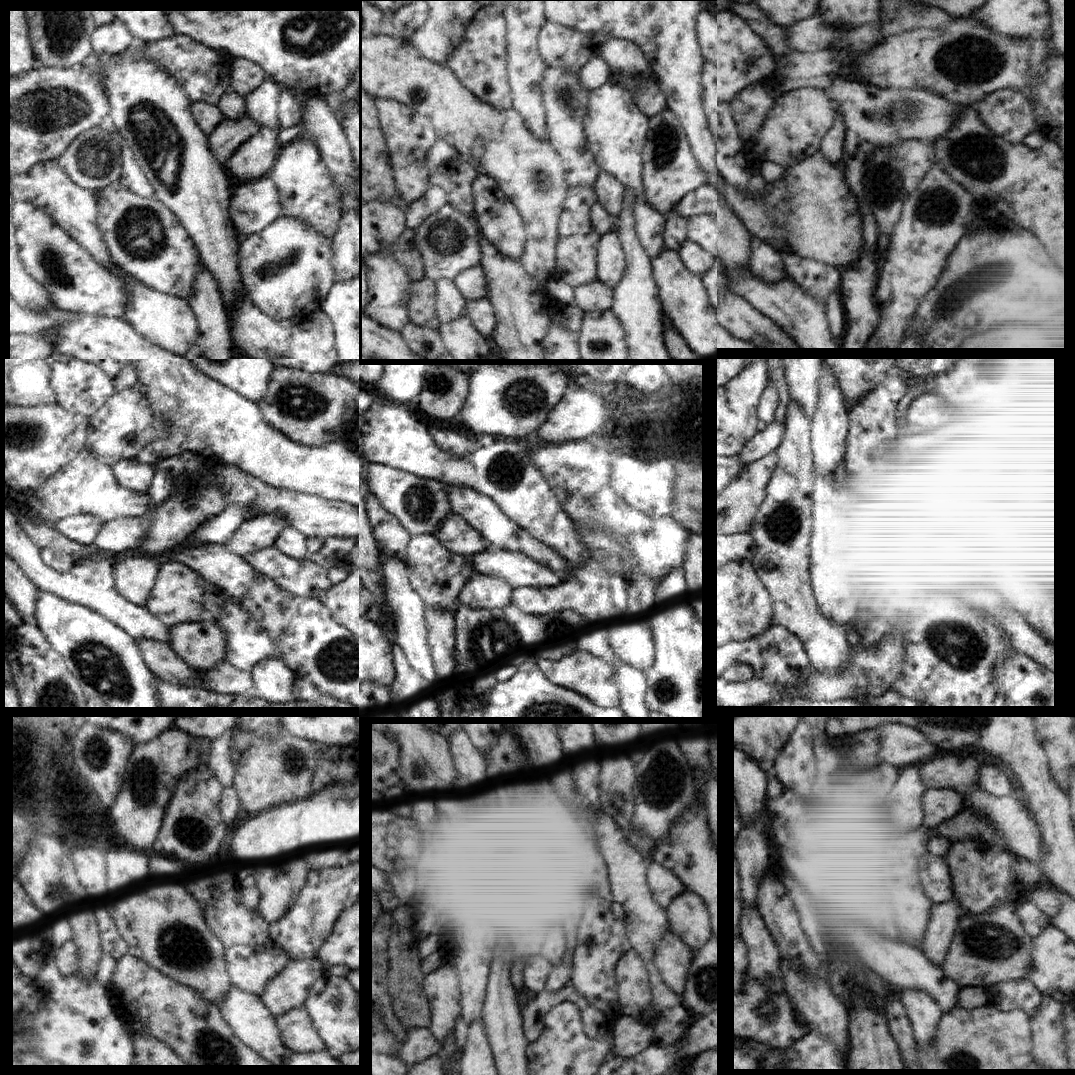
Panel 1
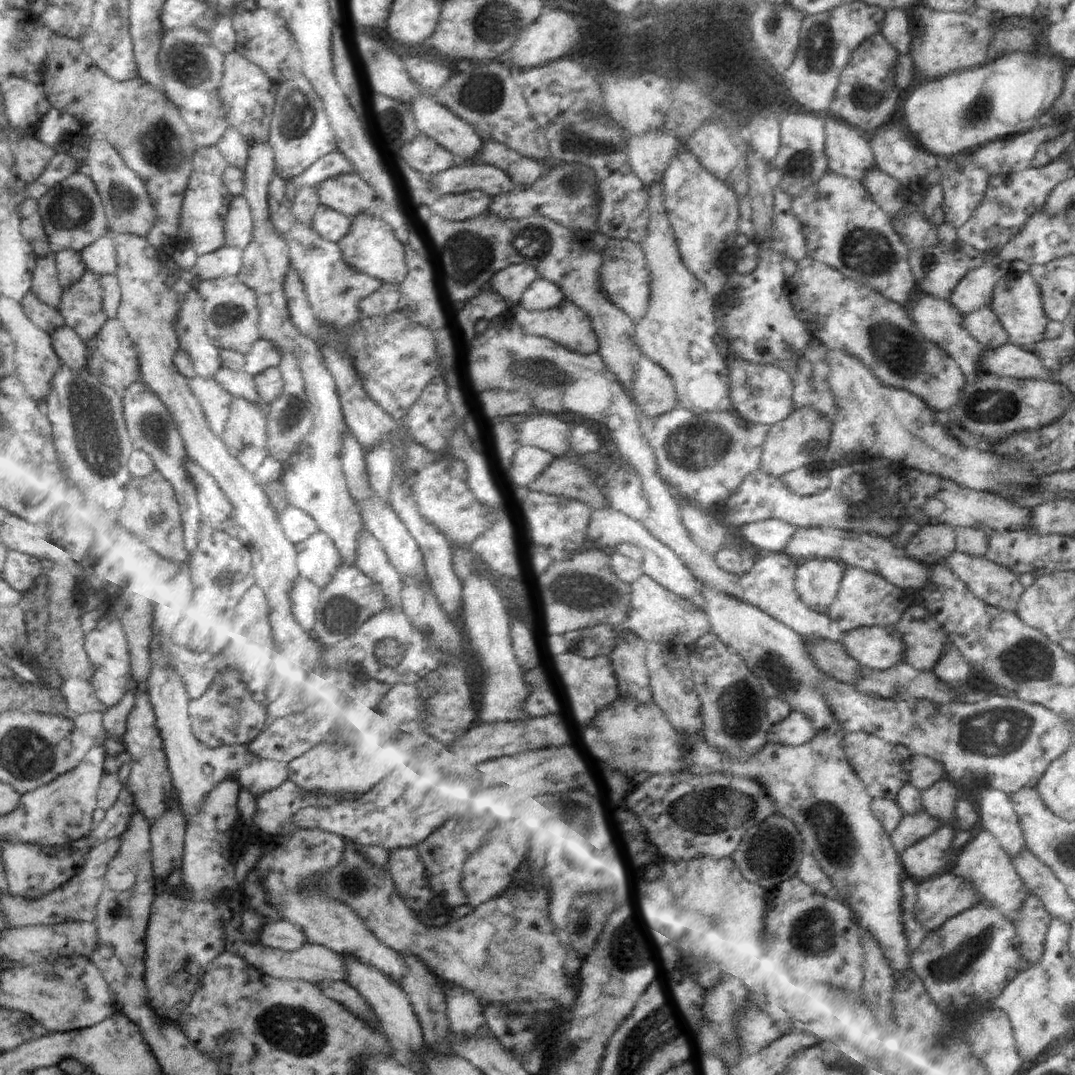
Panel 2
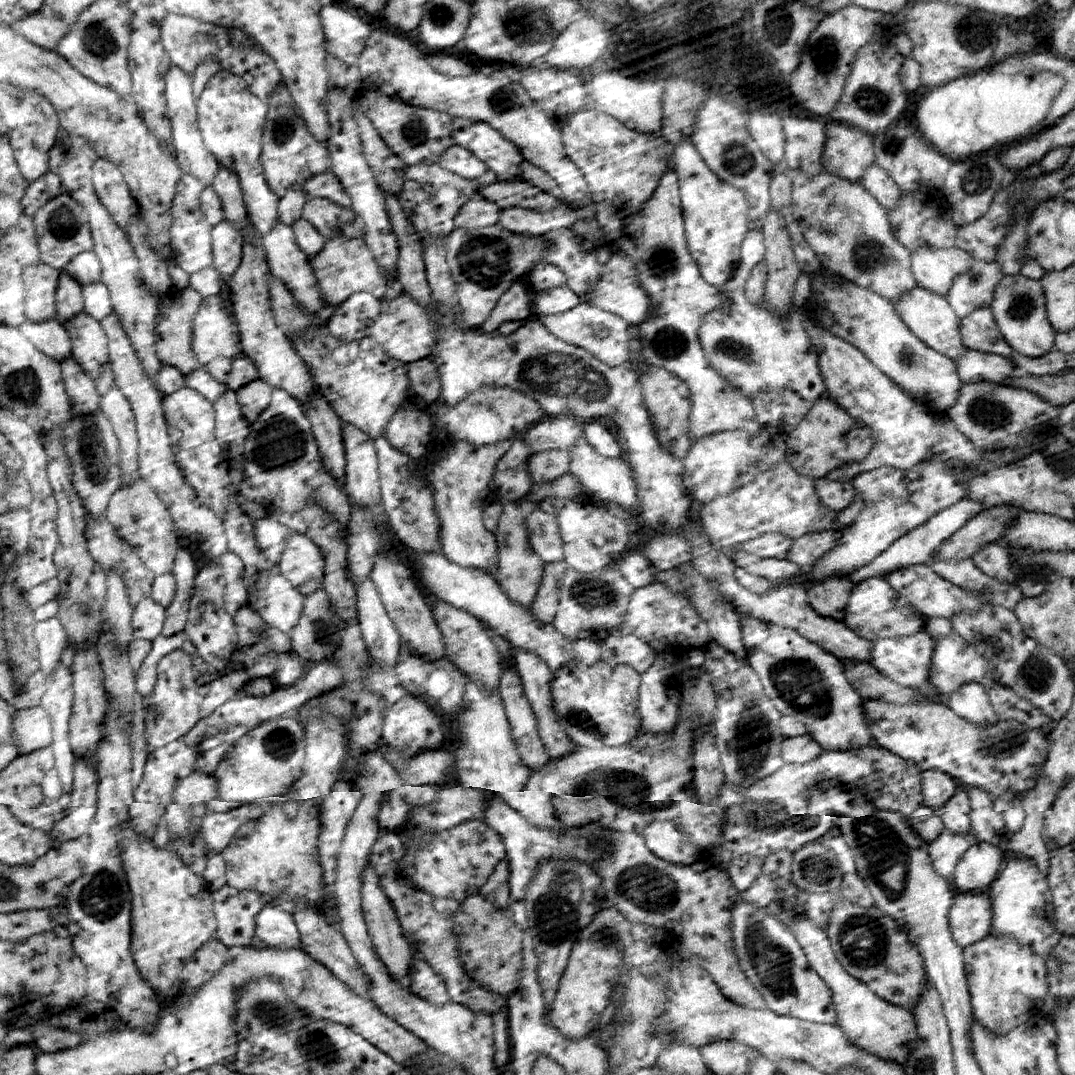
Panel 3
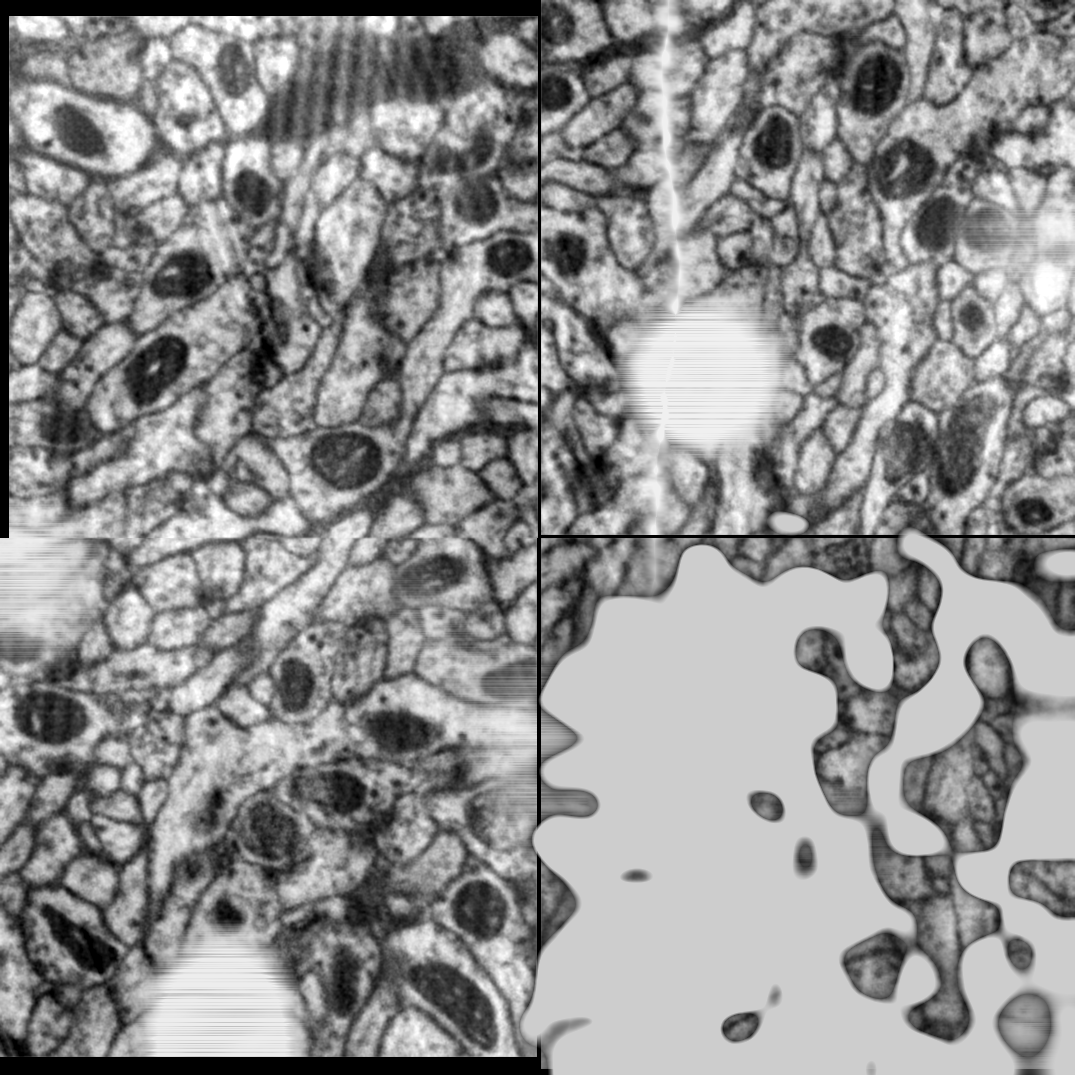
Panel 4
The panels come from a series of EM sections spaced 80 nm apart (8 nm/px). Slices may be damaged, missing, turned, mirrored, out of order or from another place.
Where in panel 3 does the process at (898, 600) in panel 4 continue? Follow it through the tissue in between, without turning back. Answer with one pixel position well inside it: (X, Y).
(112, 554)

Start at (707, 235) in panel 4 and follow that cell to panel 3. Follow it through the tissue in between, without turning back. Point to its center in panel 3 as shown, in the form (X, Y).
(345, 266)

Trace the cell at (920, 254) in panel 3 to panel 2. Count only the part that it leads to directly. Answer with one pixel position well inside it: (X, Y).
(937, 269)

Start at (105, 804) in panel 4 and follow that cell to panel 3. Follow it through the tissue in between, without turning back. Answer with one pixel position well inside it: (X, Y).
(949, 849)

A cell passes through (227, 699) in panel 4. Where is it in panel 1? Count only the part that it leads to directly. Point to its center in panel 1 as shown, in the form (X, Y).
(115, 38)

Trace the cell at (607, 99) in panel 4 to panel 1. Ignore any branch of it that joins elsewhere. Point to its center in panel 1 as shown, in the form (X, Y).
(479, 512)

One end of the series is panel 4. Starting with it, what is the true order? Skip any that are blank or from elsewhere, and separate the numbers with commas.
4, 2, 1, 3

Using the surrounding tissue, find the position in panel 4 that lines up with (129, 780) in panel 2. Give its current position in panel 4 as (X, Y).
(976, 770)

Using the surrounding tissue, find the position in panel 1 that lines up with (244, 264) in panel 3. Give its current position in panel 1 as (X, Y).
(626, 281)

